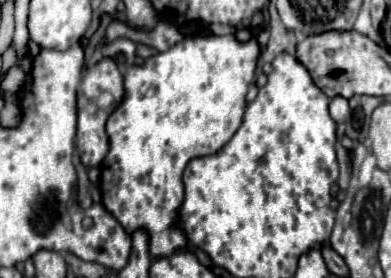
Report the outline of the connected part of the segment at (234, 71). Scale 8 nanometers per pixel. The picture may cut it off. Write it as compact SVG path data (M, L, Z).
M232 32L226 36L184 36L174 48L148 58L142 66L132 66L124 74L126 96L112 112L106 124L110 136L110 152L100 164L100 192L102 204L114 218L132 234L144 228L150 234L152 256L170 256L186 248L186 236L178 228L178 208L182 204L182 172L192 158L218 152L240 128L246 92L254 78L260 58L260 44L256 36L238 42Z

